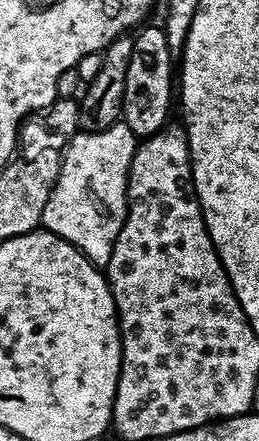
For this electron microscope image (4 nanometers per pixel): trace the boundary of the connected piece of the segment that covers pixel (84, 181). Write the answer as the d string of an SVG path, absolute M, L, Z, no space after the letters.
M125 123L105 127L105 131L76 132L66 142L67 150L62 150L59 178L49 195L49 203L45 203L42 228L77 247L94 265L100 267L106 267L109 263L113 255L113 243L127 218L127 176L133 163L136 144L135 132Z

